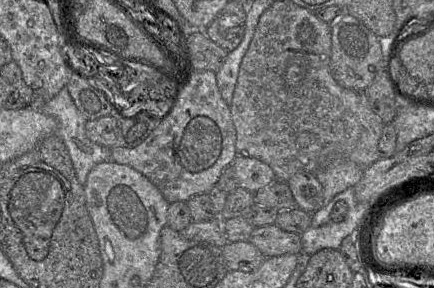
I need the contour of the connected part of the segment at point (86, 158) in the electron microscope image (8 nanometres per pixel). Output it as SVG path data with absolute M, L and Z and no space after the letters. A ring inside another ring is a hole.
M66 86L41 109L57 121L56 134L72 160L76 177L84 185L89 172L99 163L112 161L111 148L91 141L85 130L87 120L76 108Z

